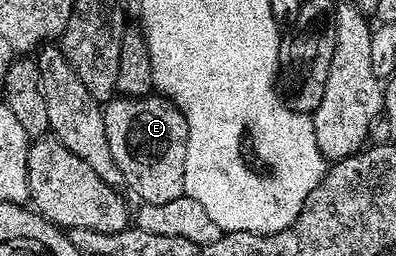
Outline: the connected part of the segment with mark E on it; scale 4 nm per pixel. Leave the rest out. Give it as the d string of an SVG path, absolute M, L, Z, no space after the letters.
M152 94L150 96L124 96L116 95L102 105L103 121L105 122L105 138L109 141L109 150L113 153L113 162L117 162L118 168L123 175L123 184L131 187L131 192L144 204L160 204L161 202L173 202L173 198L181 198L185 195L185 150L189 146L189 124L185 122L185 114L173 101L168 100L162 94Z

